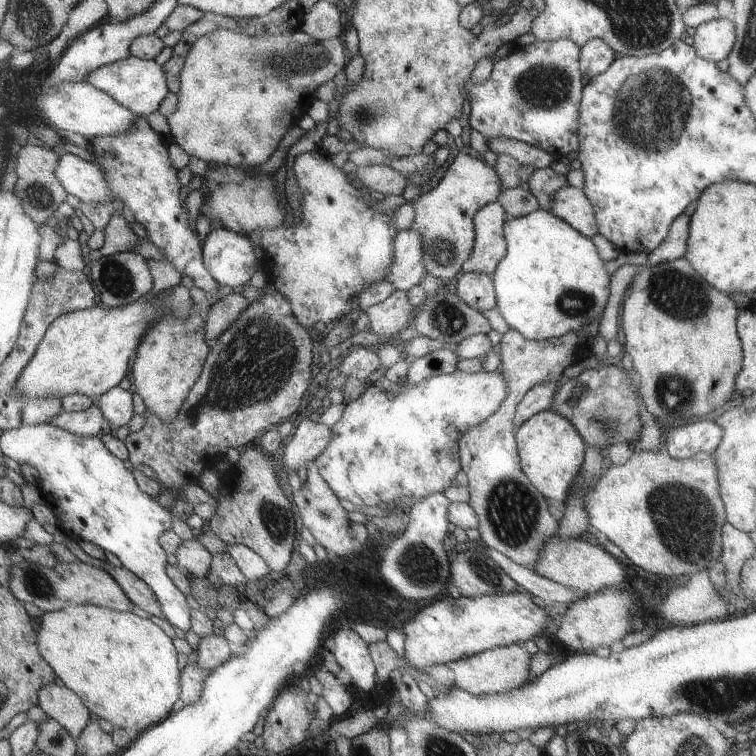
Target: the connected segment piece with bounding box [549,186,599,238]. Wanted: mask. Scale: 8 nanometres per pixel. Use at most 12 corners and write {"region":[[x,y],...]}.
{"region":[[571,186],[553,196],[549,212],[585,238],[599,234],[593,204]]}

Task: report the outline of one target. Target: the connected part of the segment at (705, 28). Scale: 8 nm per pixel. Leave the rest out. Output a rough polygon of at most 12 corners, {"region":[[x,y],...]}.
{"region":[[729,20],[697,26],[693,46],[709,62],[729,56],[737,32]]}

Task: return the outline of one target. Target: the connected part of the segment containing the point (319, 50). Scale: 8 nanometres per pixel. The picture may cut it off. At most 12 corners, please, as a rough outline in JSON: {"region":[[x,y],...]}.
{"region":[[215,30],[175,142],[251,170],[347,68],[341,38]]}

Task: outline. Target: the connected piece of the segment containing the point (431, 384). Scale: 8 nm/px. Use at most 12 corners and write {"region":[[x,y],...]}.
{"region":[[501,370],[371,386],[317,458],[343,502],[445,494]]}

